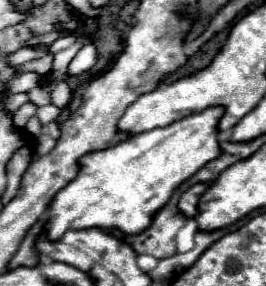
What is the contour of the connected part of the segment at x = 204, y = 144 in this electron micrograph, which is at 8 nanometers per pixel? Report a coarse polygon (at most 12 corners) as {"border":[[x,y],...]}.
{"border":[[223,106],[83,156],[49,206],[57,240],[147,230],[221,156]]}

